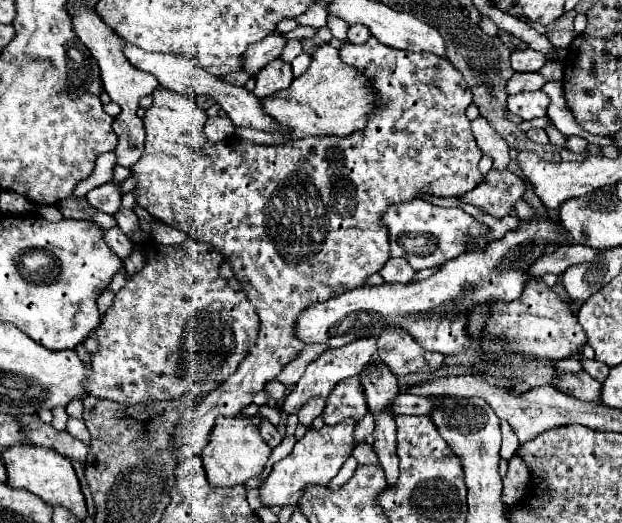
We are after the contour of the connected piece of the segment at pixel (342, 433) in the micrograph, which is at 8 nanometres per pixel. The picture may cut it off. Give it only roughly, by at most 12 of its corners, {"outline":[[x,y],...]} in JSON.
{"outline":[[355,419],[309,429],[259,487],[265,507],[297,505],[355,449]]}

